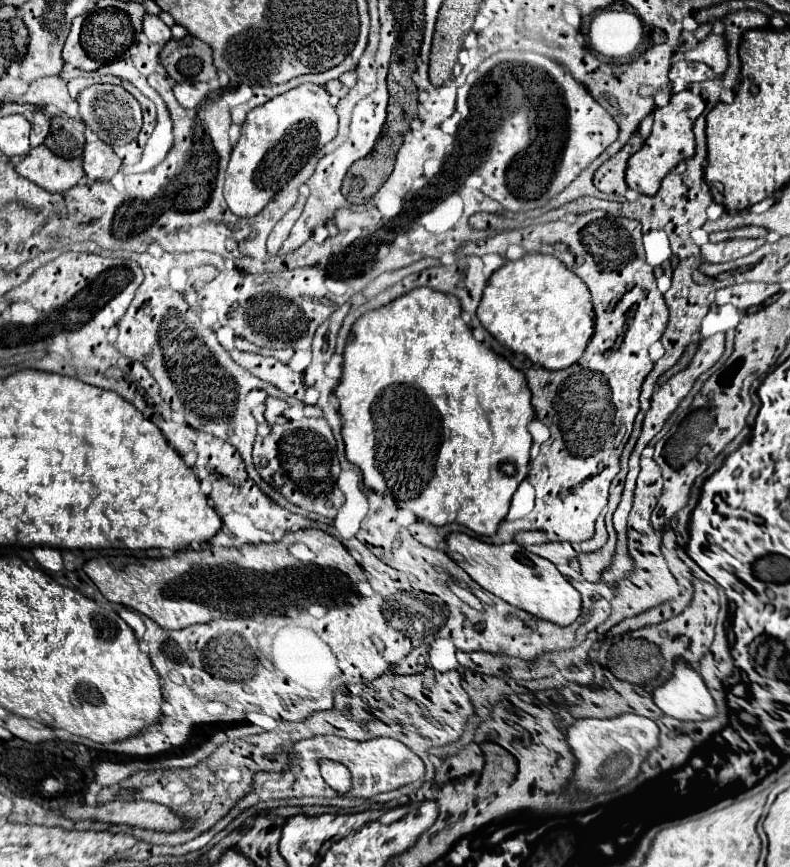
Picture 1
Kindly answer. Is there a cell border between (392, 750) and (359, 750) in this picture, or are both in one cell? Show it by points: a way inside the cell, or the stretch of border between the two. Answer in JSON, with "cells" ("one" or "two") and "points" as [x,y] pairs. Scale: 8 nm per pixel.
{"cells":"one","points":[[387,746]]}

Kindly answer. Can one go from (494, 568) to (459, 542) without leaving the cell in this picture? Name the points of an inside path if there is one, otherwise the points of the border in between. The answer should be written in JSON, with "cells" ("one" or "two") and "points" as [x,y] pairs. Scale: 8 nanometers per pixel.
{"cells":"one","points":[[475,557]]}

